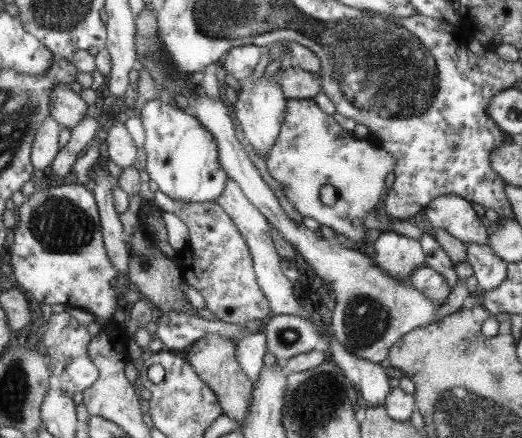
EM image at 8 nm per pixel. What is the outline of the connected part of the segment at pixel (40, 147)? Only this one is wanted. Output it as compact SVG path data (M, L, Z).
M51 117L40 126L35 136L34 146L31 148L31 161L35 169L50 167L58 154L58 134L60 125Z

